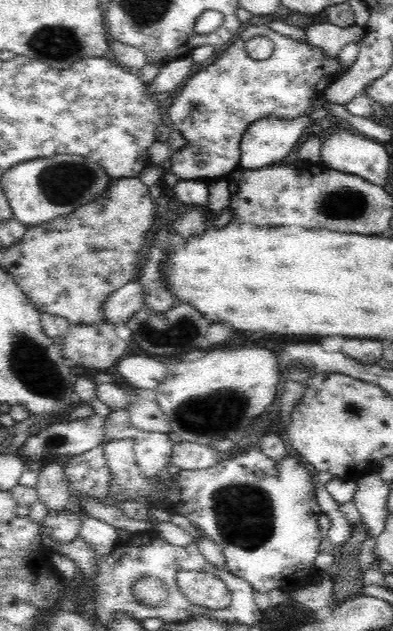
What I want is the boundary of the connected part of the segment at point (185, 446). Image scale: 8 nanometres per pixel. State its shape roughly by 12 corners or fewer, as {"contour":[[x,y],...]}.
{"contour":[[183,440],[173,444],[169,464],[182,470],[213,468],[221,453]]}

